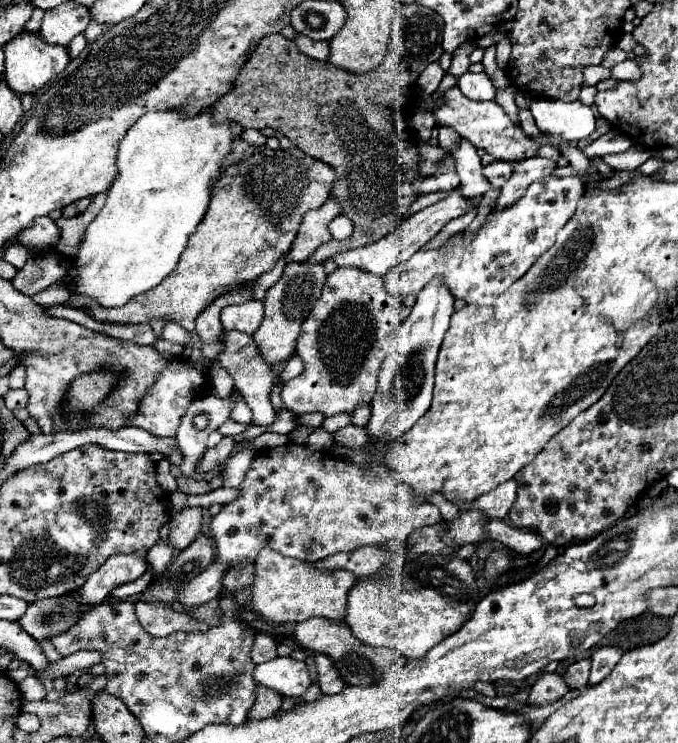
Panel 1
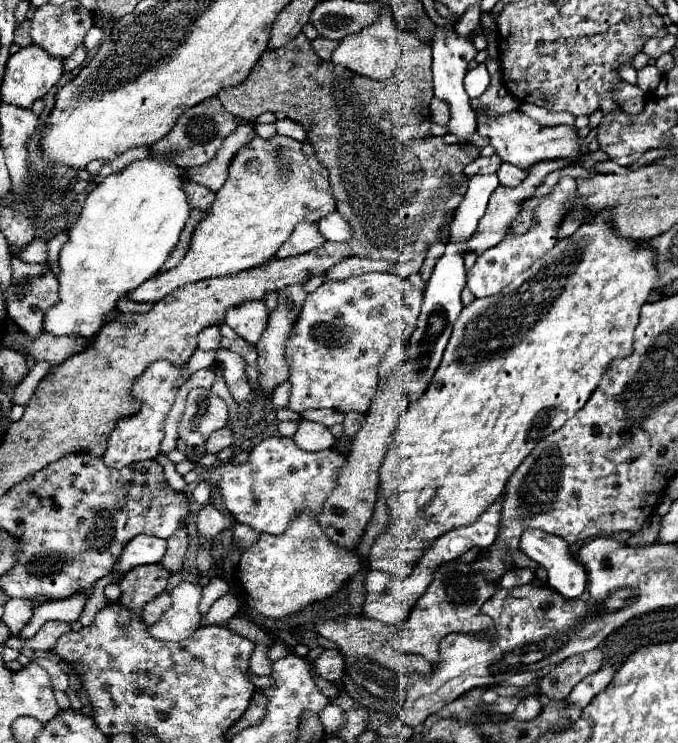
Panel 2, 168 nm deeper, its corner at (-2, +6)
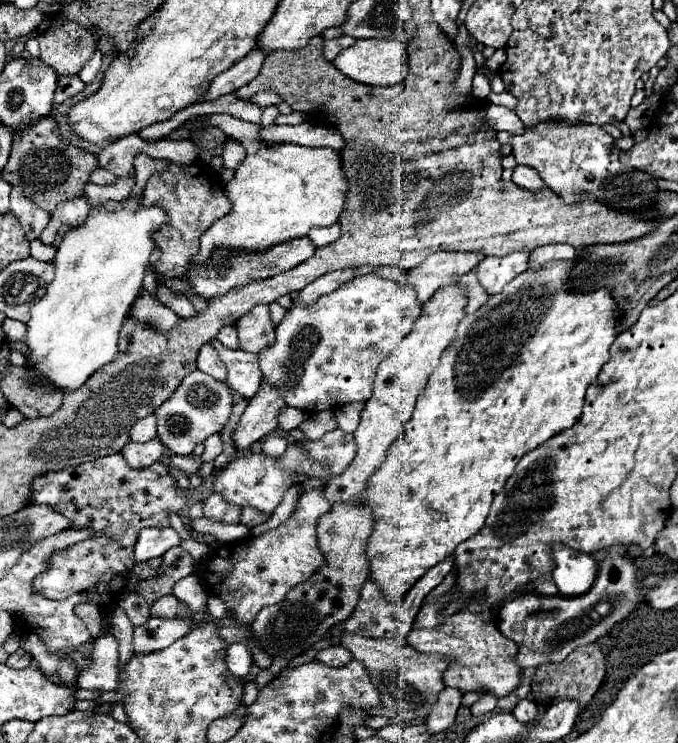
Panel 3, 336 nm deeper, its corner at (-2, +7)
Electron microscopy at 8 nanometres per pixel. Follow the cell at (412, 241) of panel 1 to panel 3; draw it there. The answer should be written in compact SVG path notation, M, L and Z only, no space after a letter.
M347 268L347 270L335 270L335 272L329 272L317 280L313 280L311 284L307 284L299 296L293 300L293 306L295 304L303 304L303 306L309 306L309 304L315 304L317 298L321 298L323 294L331 294L333 290L337 290L341 284L349 282L351 278L355 278L355 270L353 268Z

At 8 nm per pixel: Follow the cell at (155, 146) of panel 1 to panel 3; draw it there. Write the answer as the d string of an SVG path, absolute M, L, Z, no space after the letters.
M127 198L119 212L107 212L103 206L93 208L83 226L65 234L53 260L55 278L47 286L45 296L31 306L31 318L27 322L25 344L29 348L29 356L25 366L33 370L37 384L47 382L55 390L77 390L93 372L115 358L123 320L129 316L133 302L141 294L143 274L149 264L149 256L155 250L151 236L163 224L167 224L167 214L159 206L143 208L141 198Z

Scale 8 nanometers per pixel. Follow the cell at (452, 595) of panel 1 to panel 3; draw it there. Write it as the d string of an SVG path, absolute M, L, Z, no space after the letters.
M455 590L443 594L441 598L425 604L421 608L421 612L417 614L417 620L415 620L415 628L407 636L409 646L415 648L417 652L423 652L423 654L445 654L445 656L455 658L449 662L449 668L443 674L445 686L457 688L461 692L485 690L487 694L493 694L497 698L513 694L521 684L521 670L515 664L517 644L507 640L499 632L489 610L479 612L479 614L473 614L469 610L467 612L461 610L455 616L445 616L443 618L445 622L439 624L439 616L441 616L439 610L443 610L445 604L453 598L451 596L453 592Z

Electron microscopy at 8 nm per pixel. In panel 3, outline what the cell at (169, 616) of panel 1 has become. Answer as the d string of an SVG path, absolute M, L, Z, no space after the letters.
M163 596L151 606L151 616L155 618L175 618L177 616L177 606L179 600L175 596Z

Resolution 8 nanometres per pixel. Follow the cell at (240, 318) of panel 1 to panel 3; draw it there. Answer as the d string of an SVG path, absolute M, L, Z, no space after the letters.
M255 306L247 316L237 322L239 348L259 354L275 342L275 326L269 318L269 306Z

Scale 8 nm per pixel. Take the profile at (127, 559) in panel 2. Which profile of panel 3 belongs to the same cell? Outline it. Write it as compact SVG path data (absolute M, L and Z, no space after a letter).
M145 528L135 544L135 562L163 556L169 548L175 548L179 544L181 538L173 528Z

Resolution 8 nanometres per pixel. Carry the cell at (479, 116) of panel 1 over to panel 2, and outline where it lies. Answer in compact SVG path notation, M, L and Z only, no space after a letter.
M515 109L503 115L489 115L487 111L479 111L477 113L477 133L483 137L489 137L491 145L495 147L497 155L501 157L501 161L513 163L521 169L529 169L533 163L543 161L543 159L577 159L577 153L581 149L579 137L577 137L577 129L575 127L543 127L539 123L535 123L533 119L529 119L523 111Z

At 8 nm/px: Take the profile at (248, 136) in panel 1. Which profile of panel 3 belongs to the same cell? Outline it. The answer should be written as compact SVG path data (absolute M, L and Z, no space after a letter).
M227 140L225 142L225 150L223 150L223 162L225 168L237 168L245 158L245 148L237 142L237 140Z

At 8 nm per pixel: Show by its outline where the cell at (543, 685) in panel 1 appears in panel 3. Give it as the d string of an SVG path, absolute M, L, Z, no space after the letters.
M521 700L519 704L517 704L517 708L513 710L513 716L519 720L519 722L531 722L531 720L535 720L535 716L537 716L537 704L533 702L533 700Z

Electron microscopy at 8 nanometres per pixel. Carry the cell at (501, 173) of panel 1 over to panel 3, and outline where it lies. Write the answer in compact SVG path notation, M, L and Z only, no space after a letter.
M517 166L513 170L513 182L527 190L543 190L545 188L545 182L541 180L541 176L529 166Z

